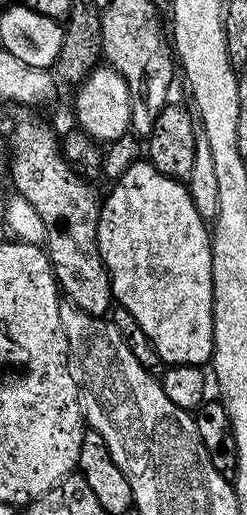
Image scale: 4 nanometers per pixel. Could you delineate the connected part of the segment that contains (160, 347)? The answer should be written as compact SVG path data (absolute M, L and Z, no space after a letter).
M142 158L135 164L130 164L122 172L122 177L114 184L114 189L110 193L105 193L104 199L100 204L98 214L98 249L102 254L102 261L110 275L110 285L114 291L114 298L117 307L128 310L128 314L132 314L132 318L136 318L136 322L144 334L148 334L148 338L152 342L154 349L163 365L197 365L202 366L213 357L214 354L214 275L212 274L212 250L210 242L212 239L211 229L208 227L207 221L203 220L201 214L196 210L196 206L190 197L190 189L181 180L173 180L164 174L160 174L160 170L156 170L156 166L151 164L149 159Z

